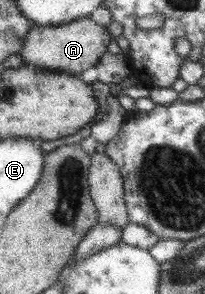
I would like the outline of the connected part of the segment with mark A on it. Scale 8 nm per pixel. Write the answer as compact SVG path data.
M89 17L80 18L61 26L39 27L33 26L24 39L23 47L17 54L25 67L38 67L39 69L65 74L79 75L88 67L95 66L107 51L107 41L111 39L106 27L102 27Z

